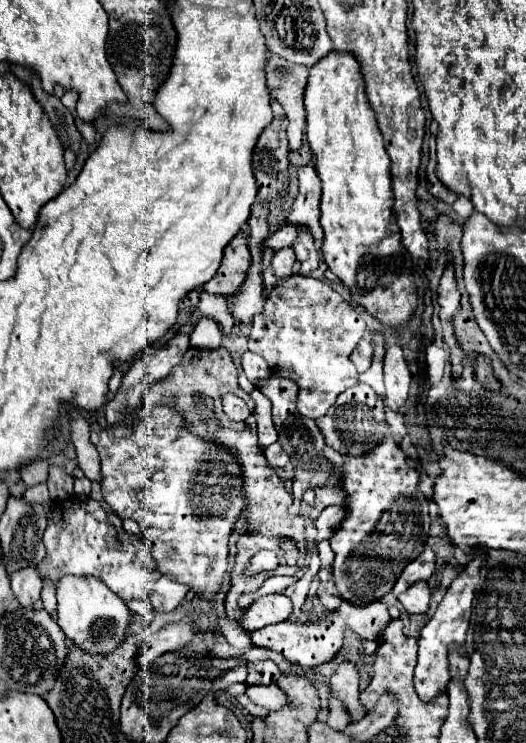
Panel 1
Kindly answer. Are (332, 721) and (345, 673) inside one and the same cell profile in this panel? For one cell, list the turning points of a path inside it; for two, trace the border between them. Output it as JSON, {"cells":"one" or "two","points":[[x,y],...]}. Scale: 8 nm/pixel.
{"cells":"two","points":[[332,692],[335,692],[336,696],[338,696],[339,699],[342,699],[342,702],[347,706],[352,722]]}

